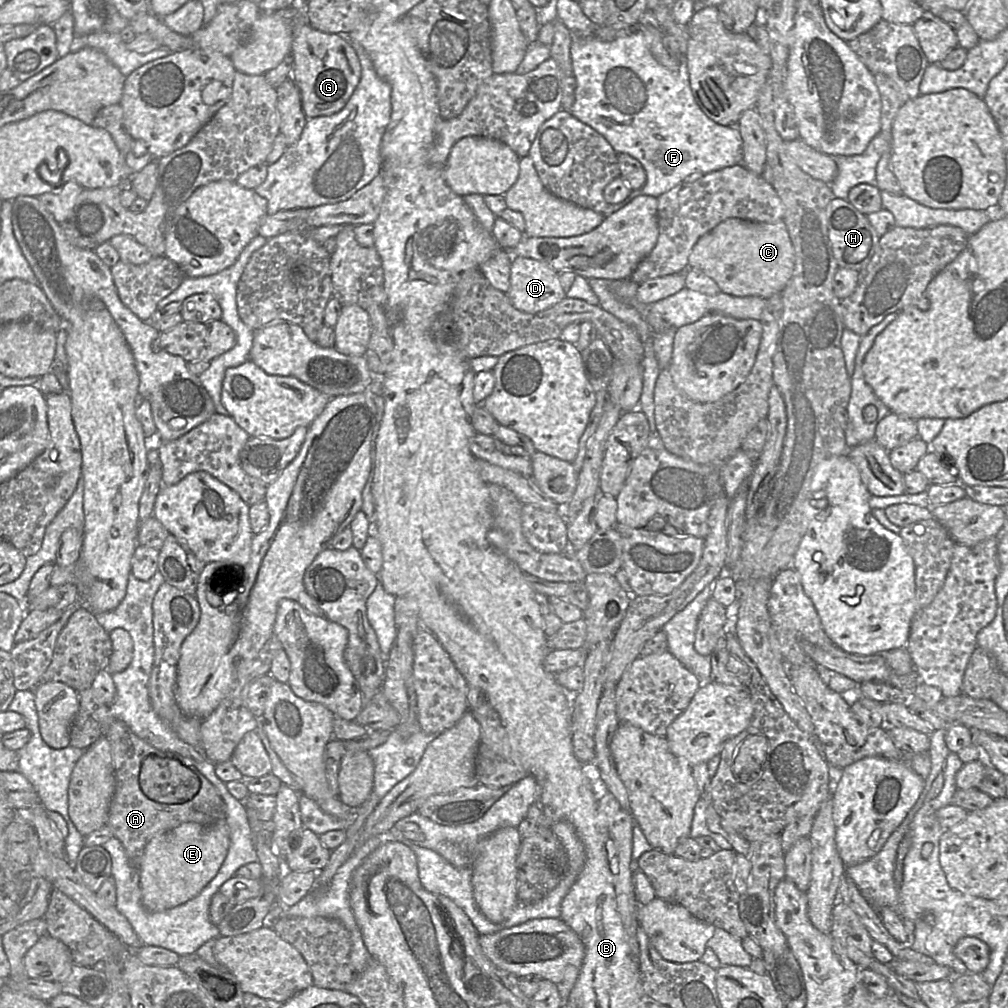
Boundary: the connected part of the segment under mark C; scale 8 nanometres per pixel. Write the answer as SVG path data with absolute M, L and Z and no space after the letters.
M729 218L696 242L688 257L688 268L698 269L713 279L720 291L736 297L769 299L782 293L792 277L795 252L783 220L759 223Z

